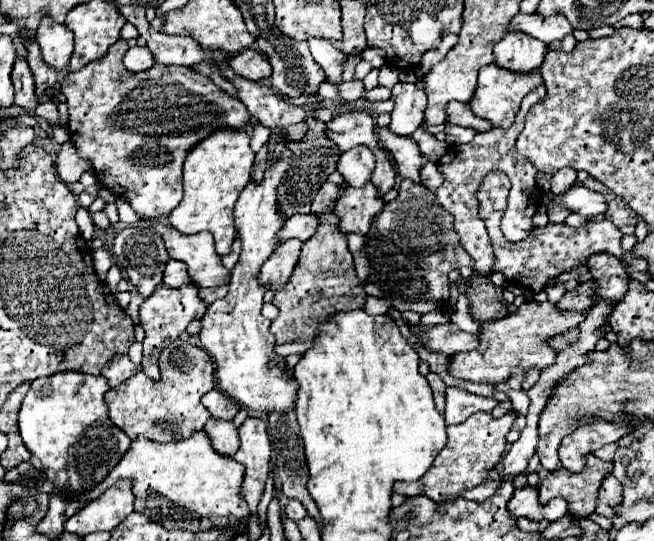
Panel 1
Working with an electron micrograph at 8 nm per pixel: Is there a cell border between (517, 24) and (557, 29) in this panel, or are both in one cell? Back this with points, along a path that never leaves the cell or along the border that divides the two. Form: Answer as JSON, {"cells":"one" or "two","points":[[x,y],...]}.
{"cells":"one","points":[[537,31]]}

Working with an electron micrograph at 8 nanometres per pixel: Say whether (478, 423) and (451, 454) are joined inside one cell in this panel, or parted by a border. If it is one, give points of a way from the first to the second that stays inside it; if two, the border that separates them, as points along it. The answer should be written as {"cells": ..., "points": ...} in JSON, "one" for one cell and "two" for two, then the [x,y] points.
{"cells":"one","points":[[464,439]]}

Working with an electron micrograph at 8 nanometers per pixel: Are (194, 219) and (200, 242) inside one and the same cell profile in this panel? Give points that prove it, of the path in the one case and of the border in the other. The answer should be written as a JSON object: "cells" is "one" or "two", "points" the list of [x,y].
{"cells":"two","points":[[167,222],[174,229],[186,235],[193,235],[202,231],[210,232],[214,236],[215,250],[220,256]]}

